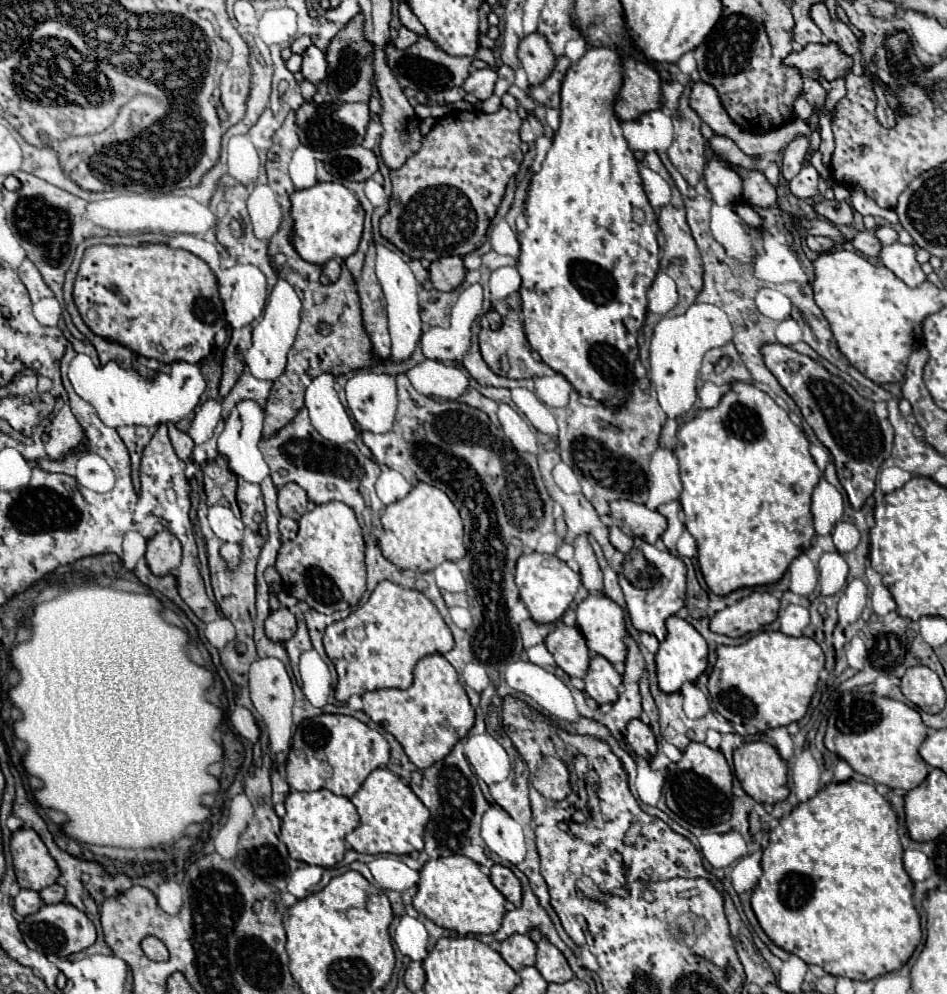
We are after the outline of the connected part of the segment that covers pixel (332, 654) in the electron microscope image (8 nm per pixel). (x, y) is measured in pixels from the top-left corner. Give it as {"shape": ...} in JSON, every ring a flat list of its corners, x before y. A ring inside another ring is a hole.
{"shape":[[383,580,363,606,345,620,327,626,323,646,339,674,335,698,345,702,349,696,365,694,369,690,409,688,415,664,427,654,449,652,453,648,453,636,423,592]]}

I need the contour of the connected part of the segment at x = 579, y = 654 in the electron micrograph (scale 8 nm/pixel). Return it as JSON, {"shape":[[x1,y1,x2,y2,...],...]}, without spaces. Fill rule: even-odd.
{"shape":[[557,626,545,638,545,646,555,656,555,664,563,668,565,674,579,678,585,676,589,668,589,650,577,626]]}

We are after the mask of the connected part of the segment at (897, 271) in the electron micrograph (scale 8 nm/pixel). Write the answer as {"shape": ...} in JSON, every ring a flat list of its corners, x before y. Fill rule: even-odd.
{"shape":[[895,242,891,246,883,246,879,260,907,286,915,288,927,280,925,272,921,270,919,262,915,260,915,248,905,246,901,242]]}

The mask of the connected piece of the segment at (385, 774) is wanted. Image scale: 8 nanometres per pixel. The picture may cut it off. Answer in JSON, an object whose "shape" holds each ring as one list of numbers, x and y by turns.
{"shape":[[387,768,373,770,363,782,361,790,353,794,351,802,355,804,361,826,347,834,347,842,353,850,361,854,411,854,423,850,423,832,429,822,429,810,413,794,413,790]]}

